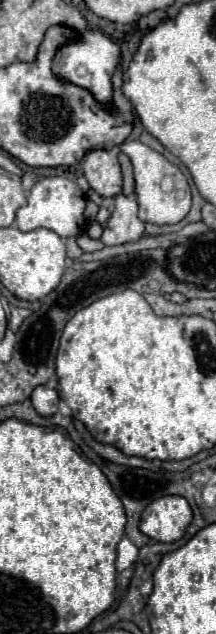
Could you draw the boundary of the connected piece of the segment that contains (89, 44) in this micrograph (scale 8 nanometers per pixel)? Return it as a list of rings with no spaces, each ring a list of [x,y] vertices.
[[[92,30],[92,32],[77,31],[76,40],[68,42],[56,53],[52,63],[52,71],[64,80],[90,90],[100,104],[110,104],[110,98],[112,98],[110,76],[112,76],[112,72],[118,64],[118,56],[120,56],[118,44],[110,42],[110,38],[104,32],[100,32],[100,30]]]

